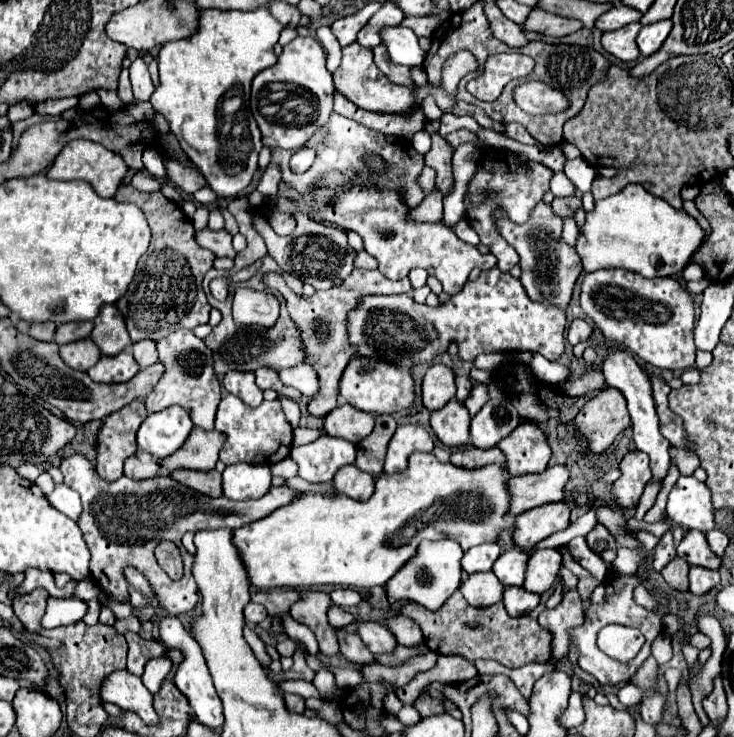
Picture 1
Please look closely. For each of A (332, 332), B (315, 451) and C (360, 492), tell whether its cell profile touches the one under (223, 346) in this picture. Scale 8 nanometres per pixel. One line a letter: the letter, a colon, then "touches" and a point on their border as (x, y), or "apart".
A: touches (298, 336)
B: apart
C: apart

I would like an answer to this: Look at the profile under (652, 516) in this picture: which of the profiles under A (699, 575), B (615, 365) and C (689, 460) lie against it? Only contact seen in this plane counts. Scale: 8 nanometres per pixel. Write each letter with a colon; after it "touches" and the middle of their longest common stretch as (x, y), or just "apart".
A: apart
B: touches (668, 473)
C: touches (677, 468)

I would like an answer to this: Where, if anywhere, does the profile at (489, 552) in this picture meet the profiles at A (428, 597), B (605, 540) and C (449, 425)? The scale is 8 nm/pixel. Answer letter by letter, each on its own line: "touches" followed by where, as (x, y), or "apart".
A: touches (460, 561)
B: apart
C: apart

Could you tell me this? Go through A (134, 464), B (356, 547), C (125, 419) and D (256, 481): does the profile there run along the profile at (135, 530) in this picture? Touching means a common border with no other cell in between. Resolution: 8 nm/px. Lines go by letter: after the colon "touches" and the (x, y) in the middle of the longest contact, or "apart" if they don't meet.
A: touches (142, 478)
B: touches (268, 513)
C: touches (105, 478)
D: touches (248, 499)

